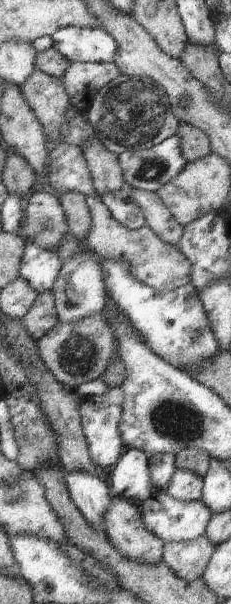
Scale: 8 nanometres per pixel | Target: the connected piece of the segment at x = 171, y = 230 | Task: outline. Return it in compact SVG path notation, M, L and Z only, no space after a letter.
M131 187L130 189L132 190L130 200L139 206L146 218L146 225L150 226L152 232L155 232L159 238L177 247L184 228L177 222L171 211L167 210L157 193Z

